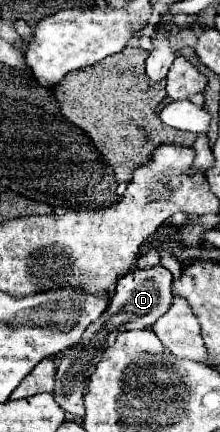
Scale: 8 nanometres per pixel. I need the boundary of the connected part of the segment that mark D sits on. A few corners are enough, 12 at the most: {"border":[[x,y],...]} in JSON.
{"border":[[139,270],[61,356],[57,386],[85,390],[123,330],[151,328],[173,300],[171,272]]}

